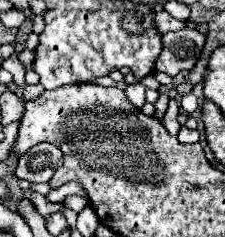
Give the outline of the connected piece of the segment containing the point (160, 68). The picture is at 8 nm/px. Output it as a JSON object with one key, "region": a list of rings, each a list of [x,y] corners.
{"region":[[[192,28],[168,32],[162,36],[162,52],[156,62],[156,72],[176,76],[182,70],[192,70],[204,48],[206,34]]]}

